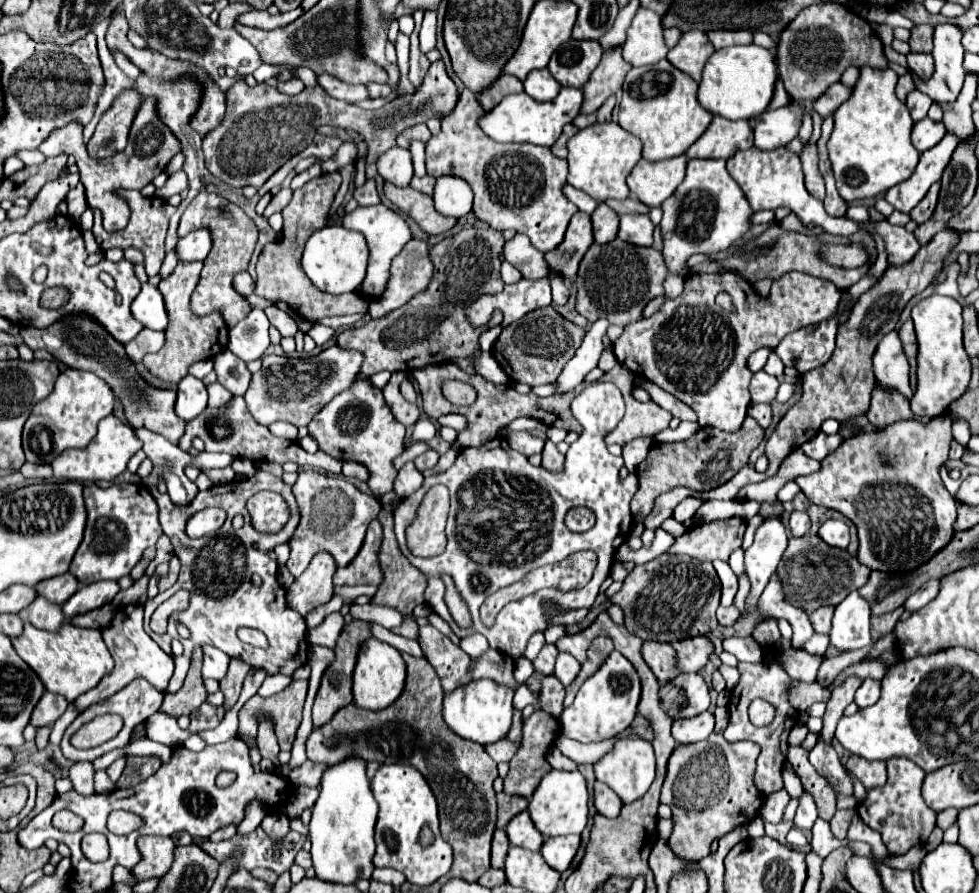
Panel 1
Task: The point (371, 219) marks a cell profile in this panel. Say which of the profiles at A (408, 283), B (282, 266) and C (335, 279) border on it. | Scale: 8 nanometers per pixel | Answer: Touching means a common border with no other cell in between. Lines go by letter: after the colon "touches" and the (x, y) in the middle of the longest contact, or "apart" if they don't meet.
A: touches (389, 270)
B: touches (363, 296)
C: touches (366, 247)

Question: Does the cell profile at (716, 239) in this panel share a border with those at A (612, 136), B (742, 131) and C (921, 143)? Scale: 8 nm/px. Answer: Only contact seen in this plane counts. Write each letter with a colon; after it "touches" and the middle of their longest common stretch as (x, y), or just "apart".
A: apart
B: touches (707, 158)
C: apart

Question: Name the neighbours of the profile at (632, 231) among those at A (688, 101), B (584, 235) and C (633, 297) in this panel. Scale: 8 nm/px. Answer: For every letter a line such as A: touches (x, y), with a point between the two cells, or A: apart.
A: apart
B: apart
C: touches (632, 243)

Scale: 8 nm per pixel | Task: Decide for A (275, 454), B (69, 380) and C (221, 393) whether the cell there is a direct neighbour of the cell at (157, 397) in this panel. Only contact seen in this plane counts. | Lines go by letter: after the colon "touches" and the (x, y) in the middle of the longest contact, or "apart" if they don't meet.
A: touches (184, 433)
B: touches (98, 377)
C: apart

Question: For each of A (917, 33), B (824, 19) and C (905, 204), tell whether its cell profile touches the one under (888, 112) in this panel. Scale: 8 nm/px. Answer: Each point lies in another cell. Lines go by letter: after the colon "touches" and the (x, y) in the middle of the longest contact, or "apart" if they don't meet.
A: apart
B: touches (874, 67)
C: touches (906, 178)

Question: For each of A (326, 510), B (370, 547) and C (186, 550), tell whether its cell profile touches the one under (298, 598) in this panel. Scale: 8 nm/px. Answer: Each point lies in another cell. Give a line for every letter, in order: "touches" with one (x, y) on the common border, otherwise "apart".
A: touches (312, 558)
B: touches (332, 577)
C: touches (292, 608)

